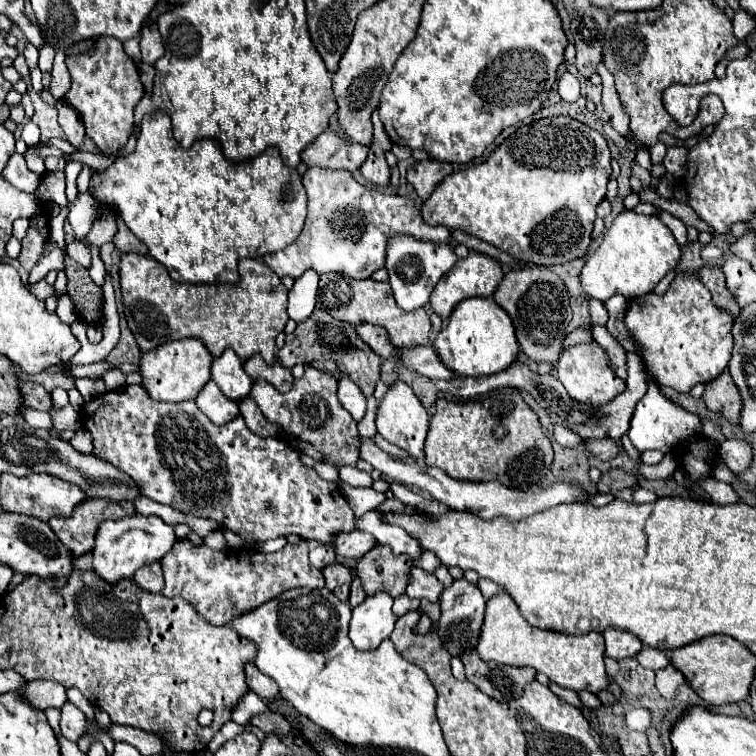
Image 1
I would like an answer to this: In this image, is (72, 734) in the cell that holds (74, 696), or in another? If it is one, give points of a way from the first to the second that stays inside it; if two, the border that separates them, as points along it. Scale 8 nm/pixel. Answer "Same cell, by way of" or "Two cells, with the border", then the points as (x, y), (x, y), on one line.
Two cells, with the border (68, 702), (72, 703), (72, 705), (75, 705), (80, 711), (82, 711), (82, 713), (84, 713), (86, 721)

